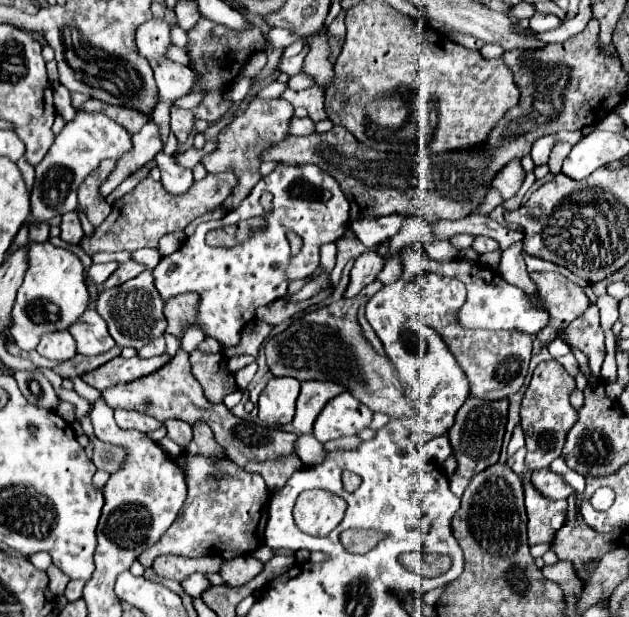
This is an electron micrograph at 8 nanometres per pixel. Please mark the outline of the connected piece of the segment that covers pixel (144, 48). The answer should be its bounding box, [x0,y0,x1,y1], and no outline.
[136,19,172,61]

